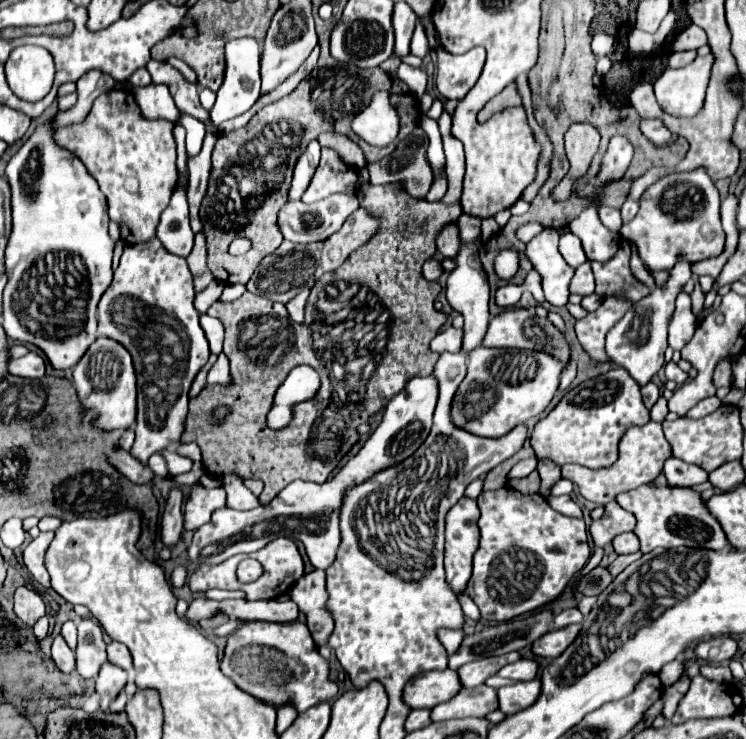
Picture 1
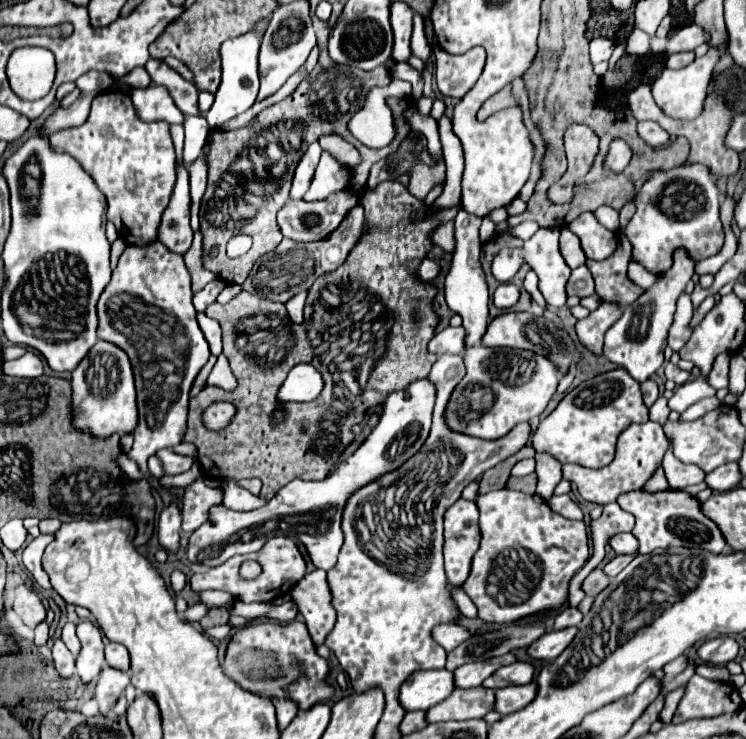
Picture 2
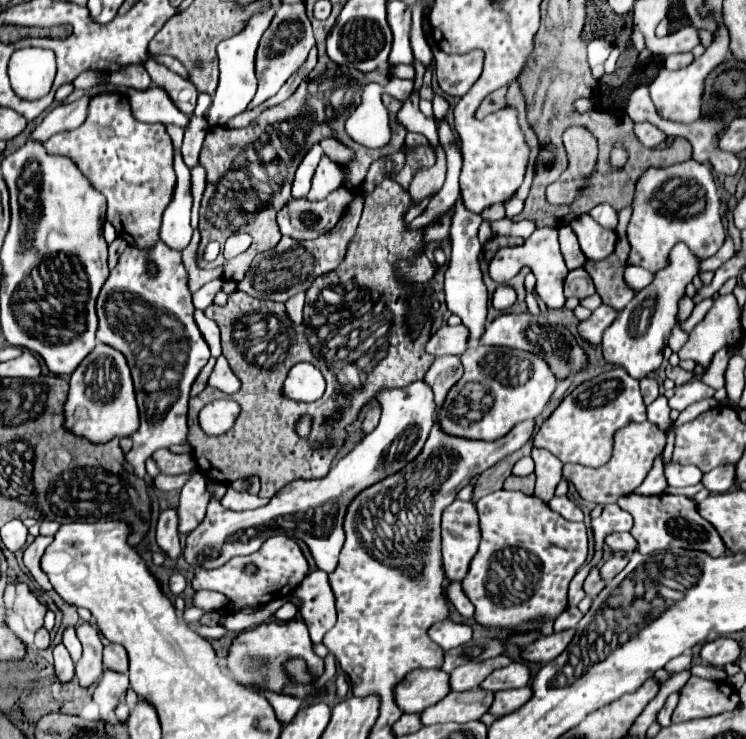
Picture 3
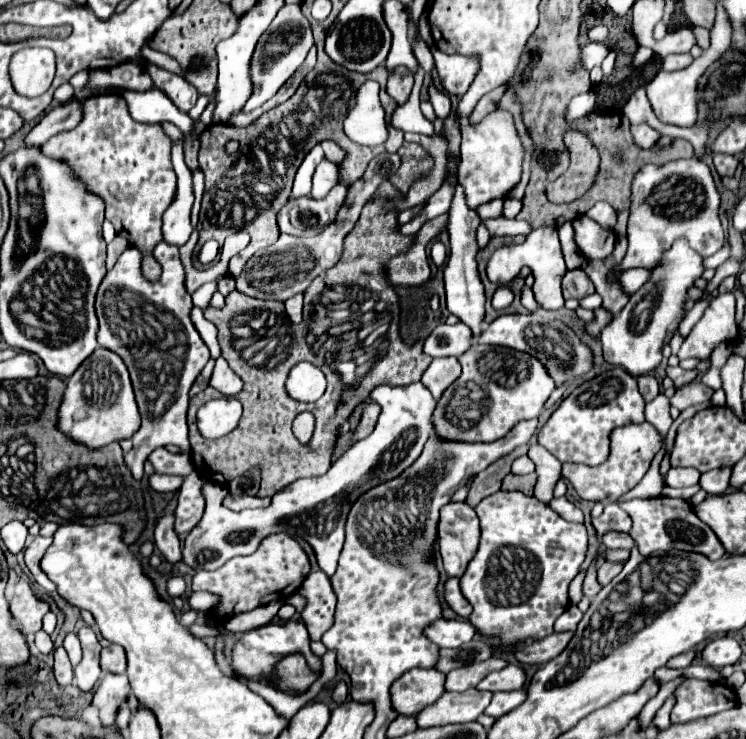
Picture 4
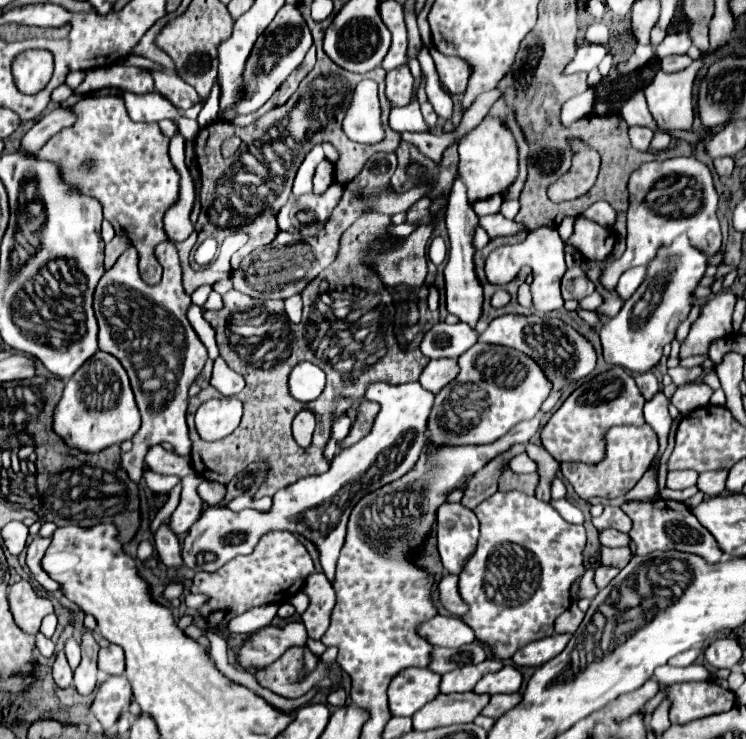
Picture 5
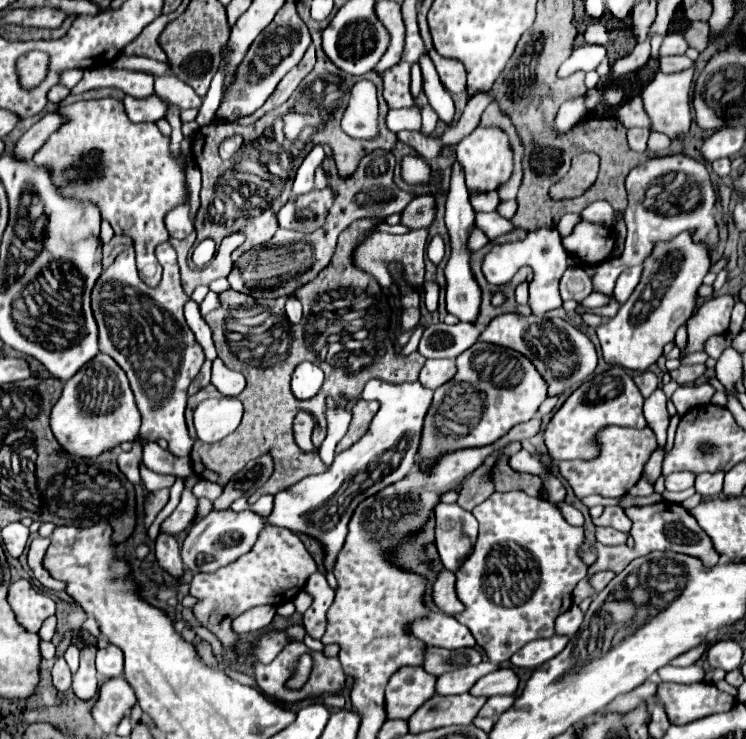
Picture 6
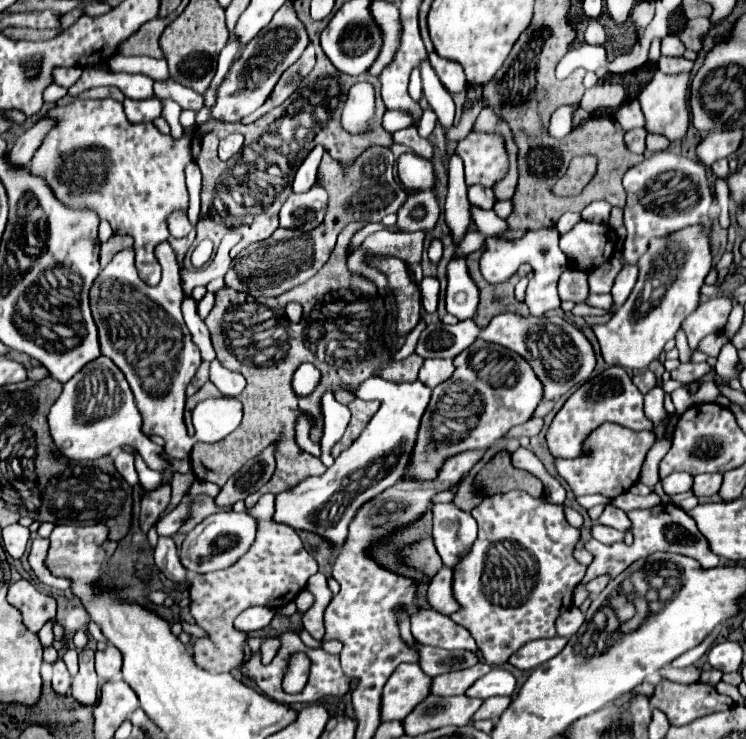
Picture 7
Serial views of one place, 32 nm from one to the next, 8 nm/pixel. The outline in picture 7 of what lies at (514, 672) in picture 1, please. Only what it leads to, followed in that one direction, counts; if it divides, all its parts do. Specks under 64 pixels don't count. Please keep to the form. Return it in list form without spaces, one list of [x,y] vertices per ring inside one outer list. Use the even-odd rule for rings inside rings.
[[[492,668],[486,676],[476,680],[466,690],[466,696],[478,700],[486,700],[492,696],[510,696],[514,688],[516,688],[516,678],[510,672],[506,672],[504,668]]]

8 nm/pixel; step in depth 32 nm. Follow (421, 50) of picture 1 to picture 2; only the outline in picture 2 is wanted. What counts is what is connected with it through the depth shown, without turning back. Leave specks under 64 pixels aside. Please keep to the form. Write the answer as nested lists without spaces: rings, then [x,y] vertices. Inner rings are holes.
[[[414,12],[414,30],[412,30],[412,54],[420,60],[428,60],[432,56],[432,48],[426,42],[424,36],[424,20],[420,16],[420,12]]]

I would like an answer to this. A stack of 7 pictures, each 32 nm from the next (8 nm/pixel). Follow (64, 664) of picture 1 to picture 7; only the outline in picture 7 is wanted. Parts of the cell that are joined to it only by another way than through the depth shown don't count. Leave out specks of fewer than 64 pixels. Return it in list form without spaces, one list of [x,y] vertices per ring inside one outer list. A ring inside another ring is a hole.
[[[58,660],[54,664],[54,672],[52,672],[52,690],[56,694],[68,694],[70,692],[70,674],[66,670],[66,664],[62,660]]]

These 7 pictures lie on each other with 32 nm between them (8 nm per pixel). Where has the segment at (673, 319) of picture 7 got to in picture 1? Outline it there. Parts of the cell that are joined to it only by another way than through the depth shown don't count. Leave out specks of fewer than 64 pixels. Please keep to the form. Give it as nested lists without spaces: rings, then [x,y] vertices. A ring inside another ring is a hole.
[[[678,258],[678,262],[674,264],[674,268],[668,274],[670,276],[664,284],[660,284],[660,286],[656,284],[648,296],[644,296],[640,302],[634,302],[630,306],[630,310],[624,314],[624,318],[618,320],[616,326],[610,328],[608,334],[606,334],[606,354],[608,354],[608,358],[614,364],[618,364],[620,368],[626,368],[628,374],[640,386],[650,382],[652,376],[664,364],[664,350],[668,346],[666,336],[668,336],[668,326],[670,326],[672,314],[674,314],[674,302],[676,302],[676,296],[682,292],[684,284],[692,276],[692,264],[684,258]],[[644,336],[648,336],[646,342],[644,342]]]

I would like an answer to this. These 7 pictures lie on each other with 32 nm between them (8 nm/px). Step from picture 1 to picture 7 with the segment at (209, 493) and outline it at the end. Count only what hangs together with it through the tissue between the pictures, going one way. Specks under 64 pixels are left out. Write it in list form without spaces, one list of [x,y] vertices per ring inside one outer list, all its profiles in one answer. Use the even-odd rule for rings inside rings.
[[[188,494],[182,498],[180,506],[176,506],[170,514],[166,514],[166,516],[160,518],[160,522],[156,524],[158,536],[174,536],[174,534],[178,532],[178,528],[182,526],[182,520],[184,520],[186,514],[188,514],[186,502],[190,502],[190,496],[188,496]]]

